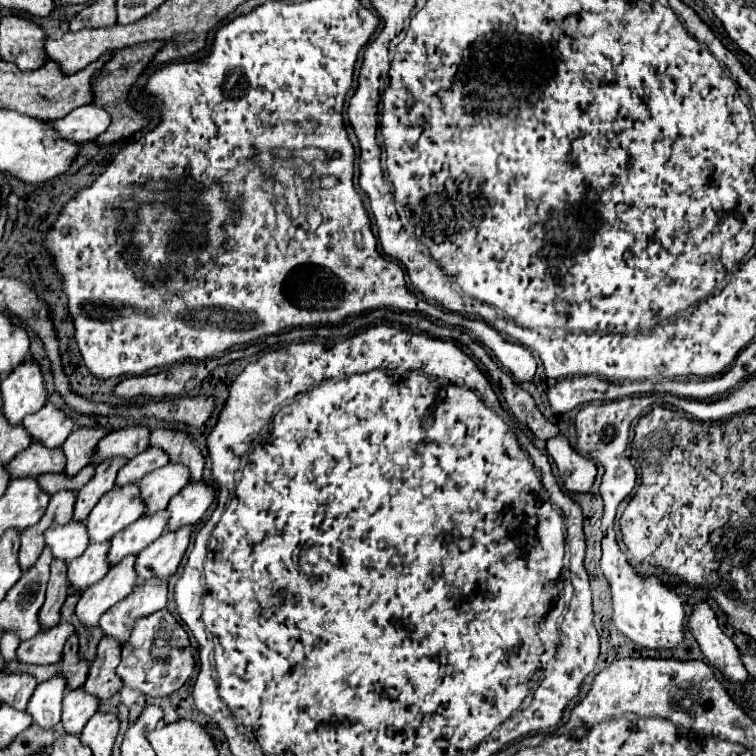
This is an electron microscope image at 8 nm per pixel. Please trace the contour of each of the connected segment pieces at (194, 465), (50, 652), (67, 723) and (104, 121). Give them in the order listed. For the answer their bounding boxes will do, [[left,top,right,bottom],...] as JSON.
[[150,430,204,482],[16,620,74,666],[62,688,98,736],[48,104,110,144]]

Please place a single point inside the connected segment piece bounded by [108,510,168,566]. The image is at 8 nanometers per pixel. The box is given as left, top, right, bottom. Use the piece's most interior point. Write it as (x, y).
(146, 530)

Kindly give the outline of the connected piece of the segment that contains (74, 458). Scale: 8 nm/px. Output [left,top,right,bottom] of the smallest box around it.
[62,428,108,478]

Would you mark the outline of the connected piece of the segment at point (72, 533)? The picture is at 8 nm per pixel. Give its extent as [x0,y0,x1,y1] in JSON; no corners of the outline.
[44,522,88,562]

